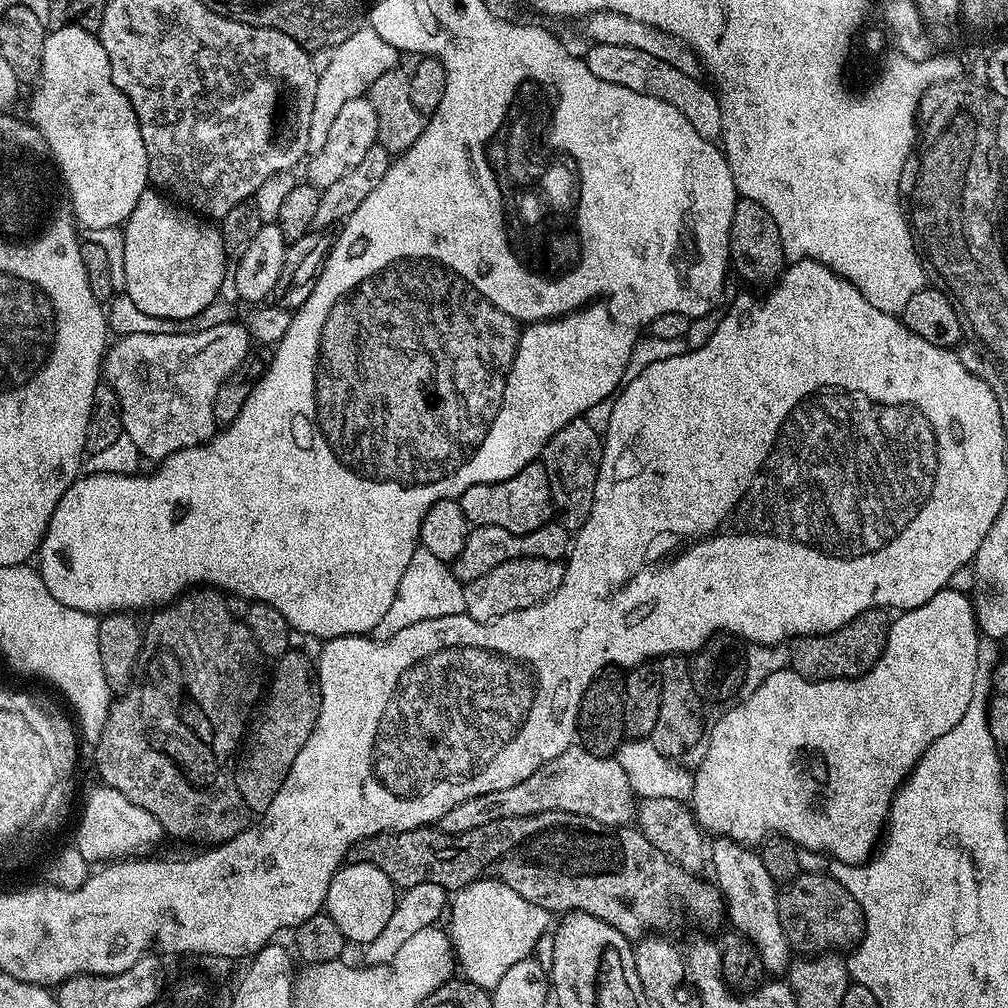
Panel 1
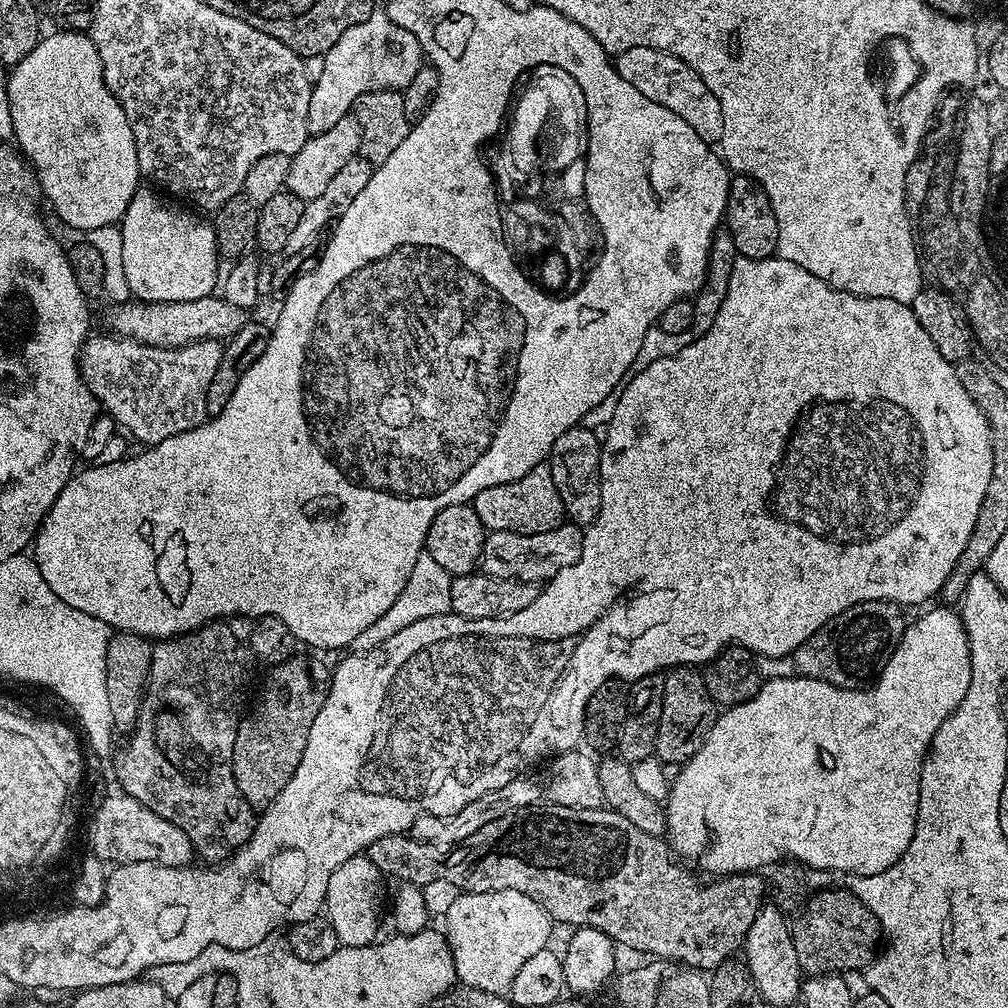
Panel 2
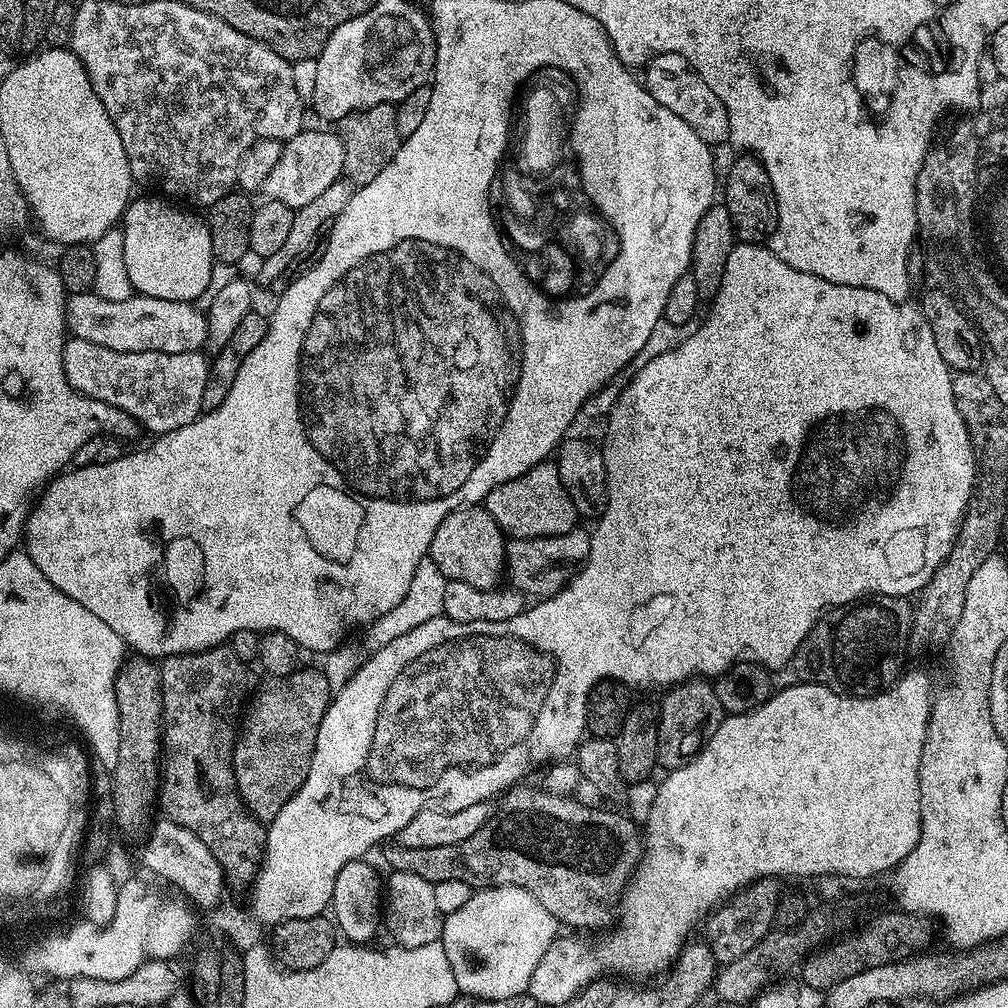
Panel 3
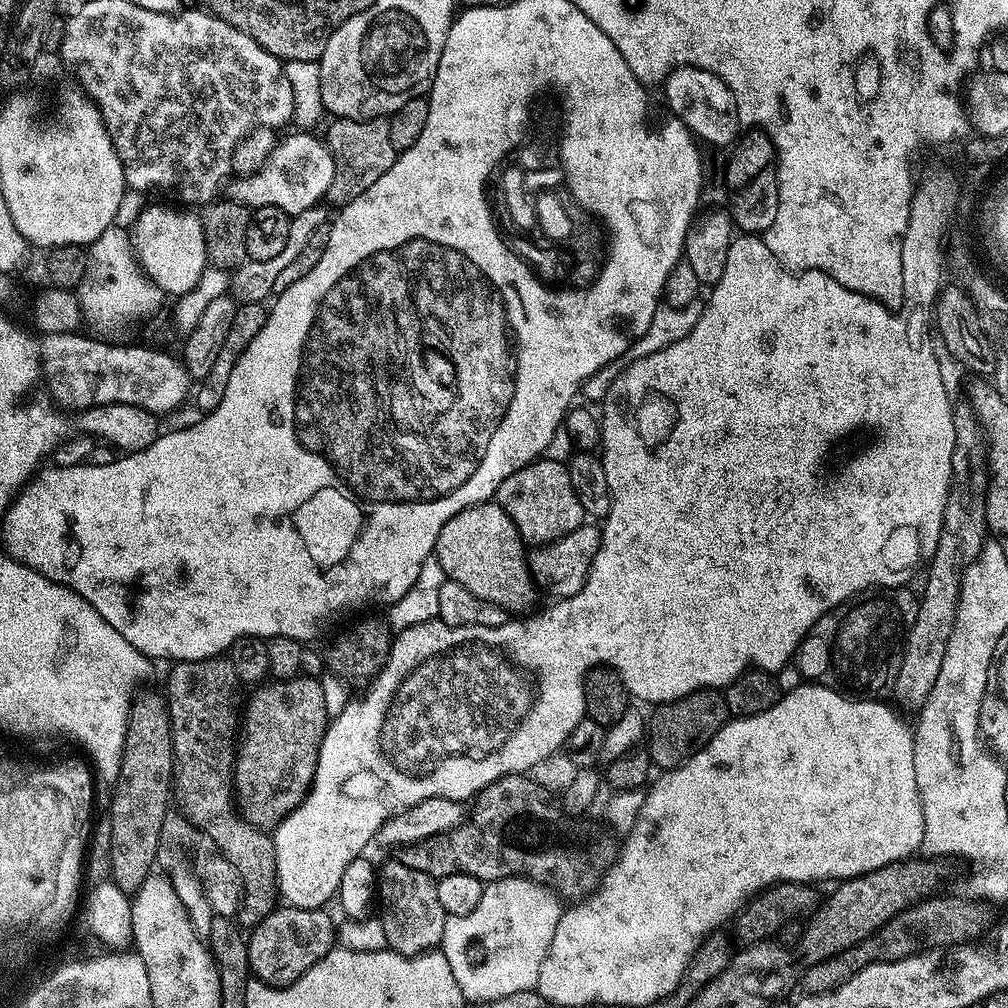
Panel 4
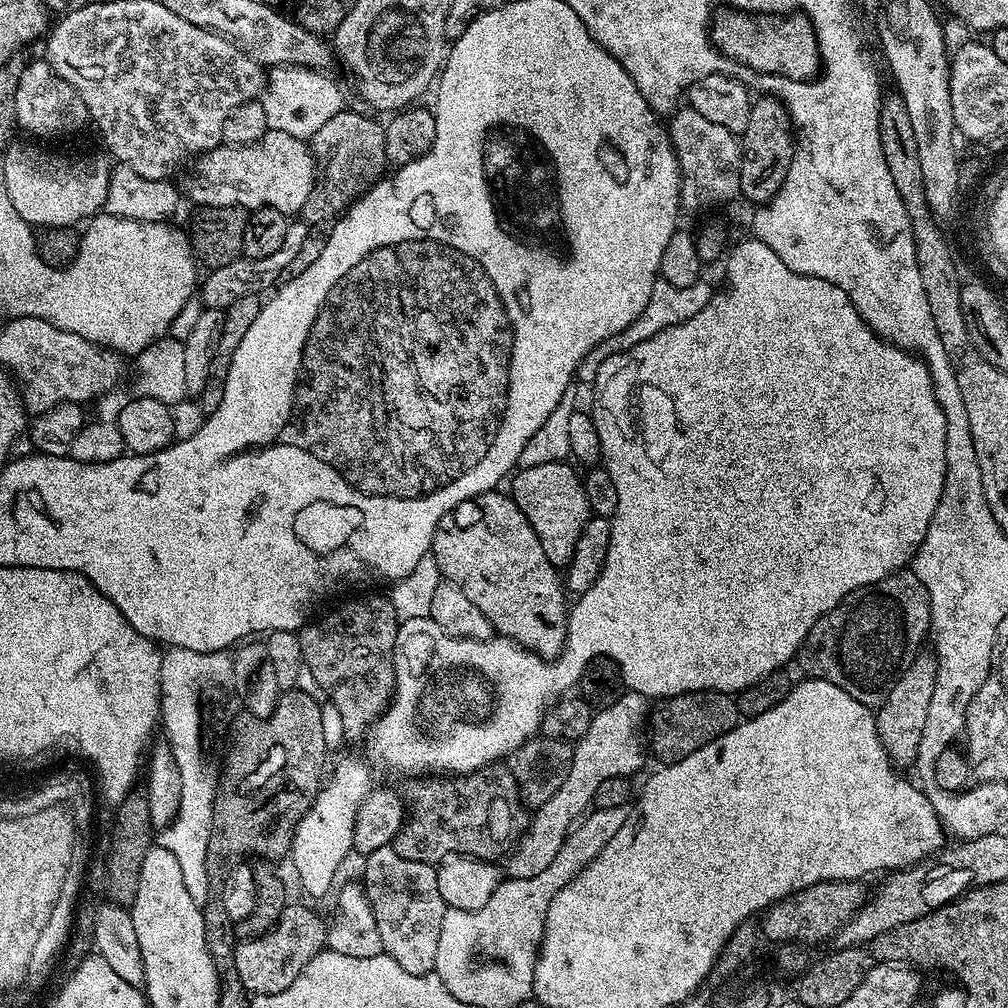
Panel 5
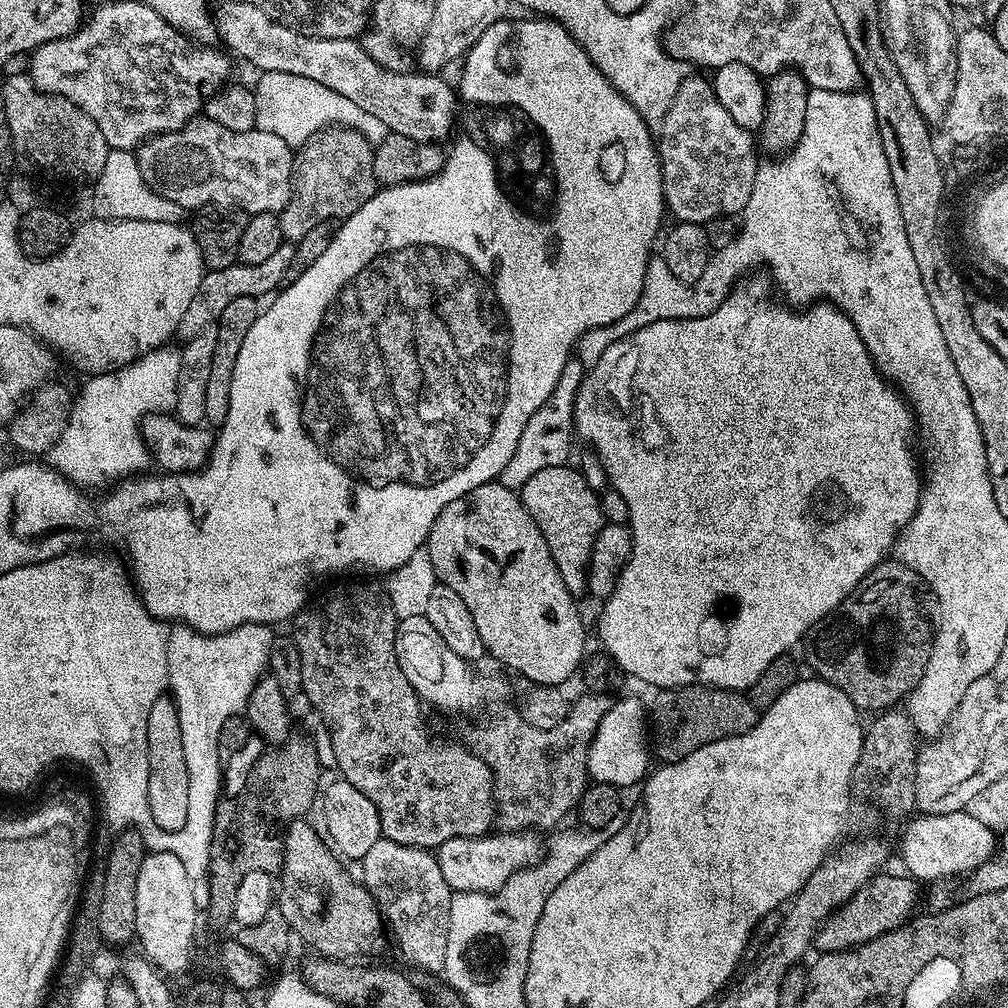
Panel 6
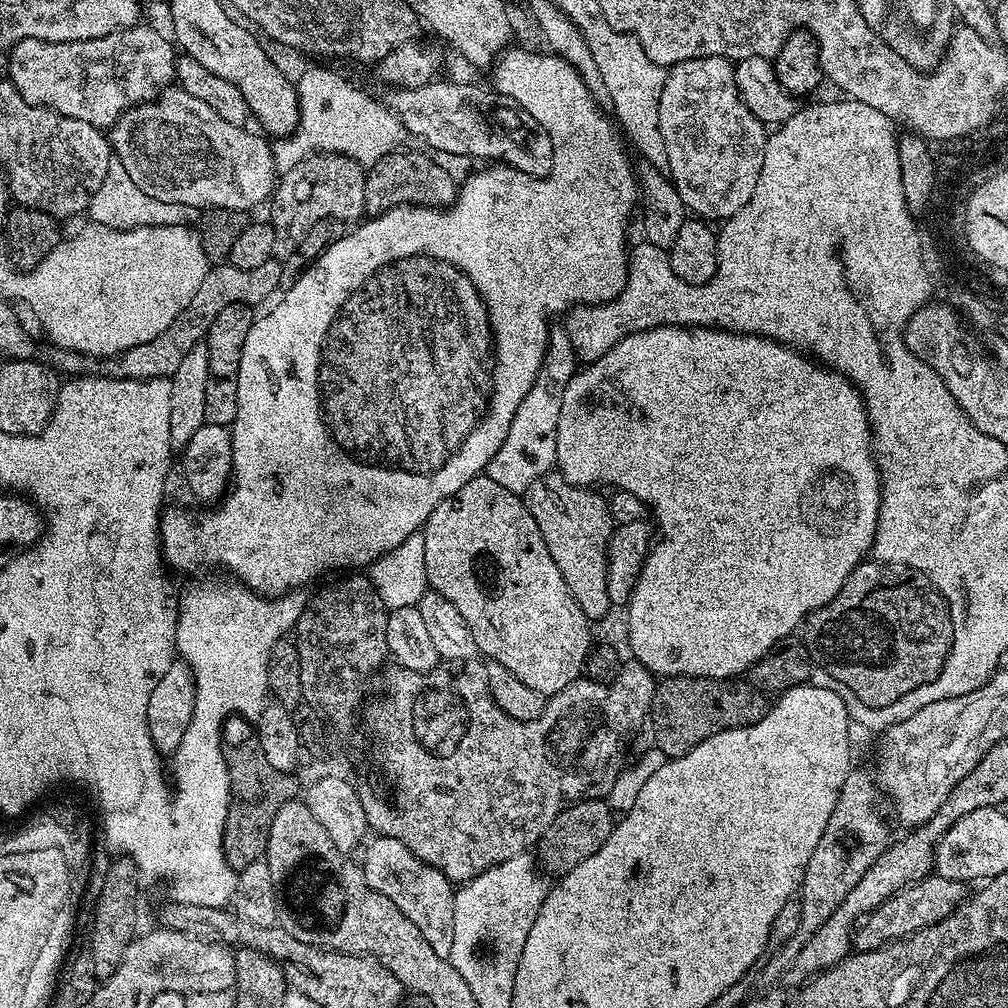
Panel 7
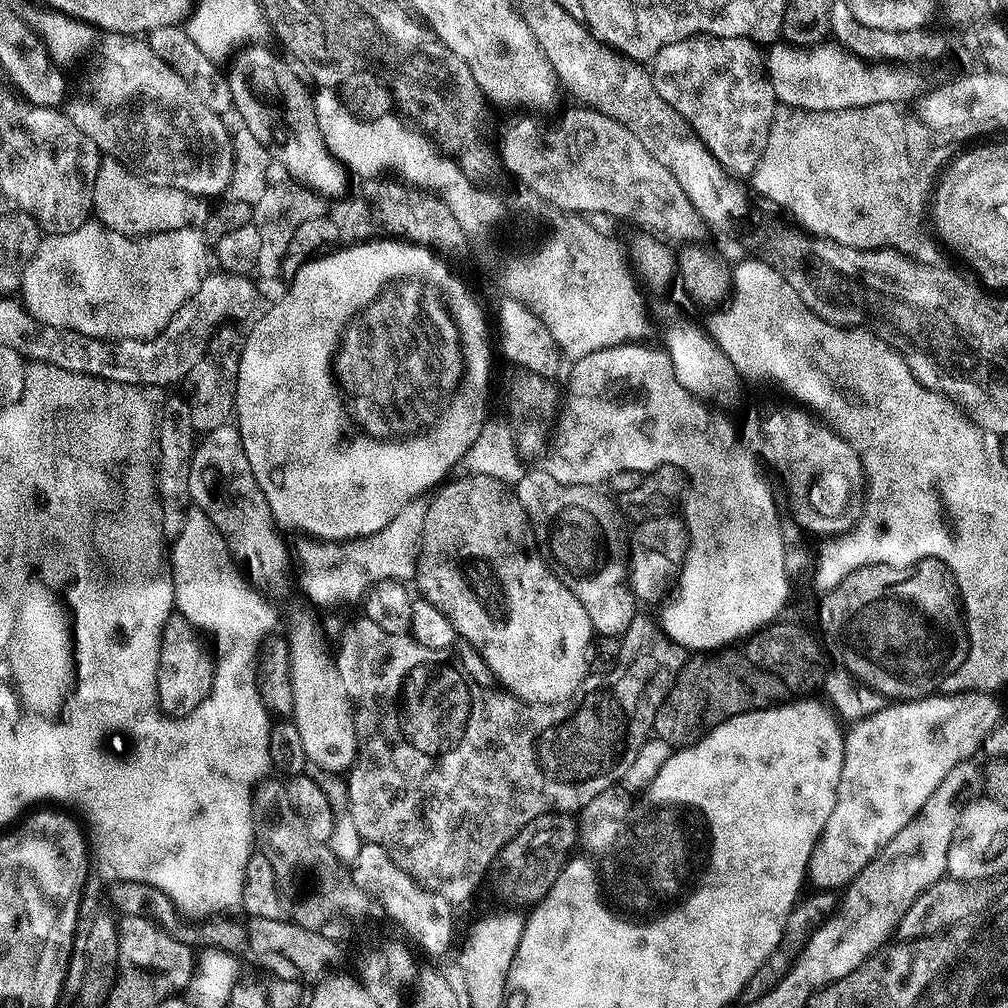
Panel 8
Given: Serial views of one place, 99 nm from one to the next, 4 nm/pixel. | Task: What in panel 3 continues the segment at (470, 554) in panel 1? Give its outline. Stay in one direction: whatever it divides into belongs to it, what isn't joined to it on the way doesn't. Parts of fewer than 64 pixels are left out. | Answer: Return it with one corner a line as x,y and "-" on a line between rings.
577,526
566,534
557,536
539,536
533,540
509,539
504,550
507,579
512,579
509,580
511,587
529,597
553,596
568,583
573,573
584,563
584,559
590,554
591,545
589,529
587,527
584,529
583,526

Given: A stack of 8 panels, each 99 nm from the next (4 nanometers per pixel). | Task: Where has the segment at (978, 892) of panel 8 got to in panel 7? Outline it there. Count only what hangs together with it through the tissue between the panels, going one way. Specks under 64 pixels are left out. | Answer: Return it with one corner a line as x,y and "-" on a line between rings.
935,874
923,876
921,880
906,885
867,917
866,923
855,937
855,947
861,952
872,952
885,942
903,940
905,936
913,936
918,930
926,930
926,926
942,922
942,918
946,918
959,904
964,903
964,888
966,884
963,880
947,880

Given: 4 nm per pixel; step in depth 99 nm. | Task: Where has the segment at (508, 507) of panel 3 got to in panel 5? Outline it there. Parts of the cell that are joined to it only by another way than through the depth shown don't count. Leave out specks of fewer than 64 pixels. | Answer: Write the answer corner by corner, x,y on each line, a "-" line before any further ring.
546,462
546,466
520,468
511,477
513,502
526,514
530,526
534,526
534,534
538,534
538,542
542,542
546,558
550,558
558,570
574,558
574,546
578,546
586,522
593,517
581,473
576,473
570,465
568,462

